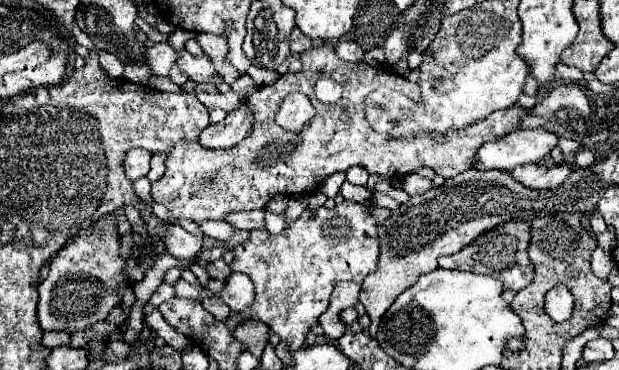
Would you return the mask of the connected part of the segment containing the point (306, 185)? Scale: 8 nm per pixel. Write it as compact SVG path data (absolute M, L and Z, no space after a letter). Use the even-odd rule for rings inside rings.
M325 43L321 47L313 47L305 53L301 53L301 71L293 73L287 71L285 75L279 77L279 81L275 81L273 85L263 85L259 87L253 95L247 97L245 105L251 109L253 113L253 127L249 131L249 135L237 143L233 149L221 149L221 151L209 151L205 147L199 145L199 141L181 141L173 147L173 151L167 157L167 171L165 175L151 185L151 195L157 203L163 203L169 209L169 215L173 219L191 219L195 223L205 221L205 219L225 219L225 215L233 213L233 211L241 211L241 209L263 209L267 205L267 201L275 195L309 195L315 193L319 189L319 185L323 183L325 177L337 173L337 171L347 171L353 165L363 167L369 175L379 175L385 179L395 177L403 177L409 173L415 173L421 167L431 167L437 175L451 179L467 169L473 167L475 153L477 149L487 143L487 141L495 141L499 137L505 137L507 133L515 131L521 127L523 115L527 113L527 109L513 105L509 109L501 109L491 113L489 117L485 117L485 121L479 121L477 125L471 125L469 129L463 129L461 133L445 133L445 135L435 135L435 133L427 133L427 135L415 135L415 137L401 137L401 139L391 139L391 137L383 137L379 133L375 133L371 129L371 125L365 119L365 109L363 109L363 99L369 91L377 89L377 87L393 87L397 91L401 91L403 95L407 95L413 101L419 101L419 89L417 83L397 75L395 71L391 71L387 65L379 67L369 67L363 61L351 63L351 61L343 61L337 57L335 47L331 43ZM321 77L329 77L335 79L337 83L343 85L343 97L339 103L335 105L323 105L315 99L315 83ZM293 93L305 93L313 107L315 107L315 117L309 121L309 125L305 125L299 133L295 131L287 131L283 127L279 127L275 123L275 113L279 109L279 105L283 103L283 99Z

